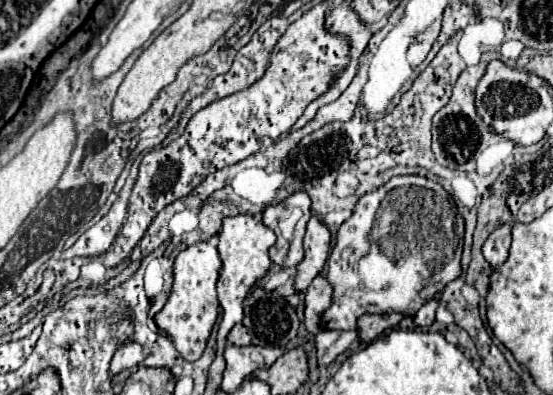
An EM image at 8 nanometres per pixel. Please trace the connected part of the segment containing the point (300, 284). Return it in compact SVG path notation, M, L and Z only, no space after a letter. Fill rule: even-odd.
M312 216L306 226L306 236L304 236L306 256L296 266L298 274L296 274L294 286L298 292L304 292L310 286L310 282L320 274L320 270L330 254L330 242L332 242L330 228L318 216Z

